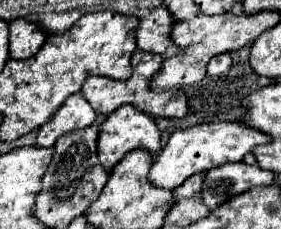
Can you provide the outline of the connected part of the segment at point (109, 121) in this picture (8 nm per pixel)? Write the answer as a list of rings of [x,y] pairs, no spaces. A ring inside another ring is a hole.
[[[123,105],[117,111],[113,111],[111,115],[107,115],[107,119],[99,125],[99,137],[97,137],[99,163],[105,171],[111,171],[123,159],[123,155],[133,149],[145,149],[147,153],[157,155],[157,151],[161,149],[159,139],[161,139],[161,135],[159,135],[159,129],[151,115],[141,113],[139,109],[135,109],[131,105]]]

